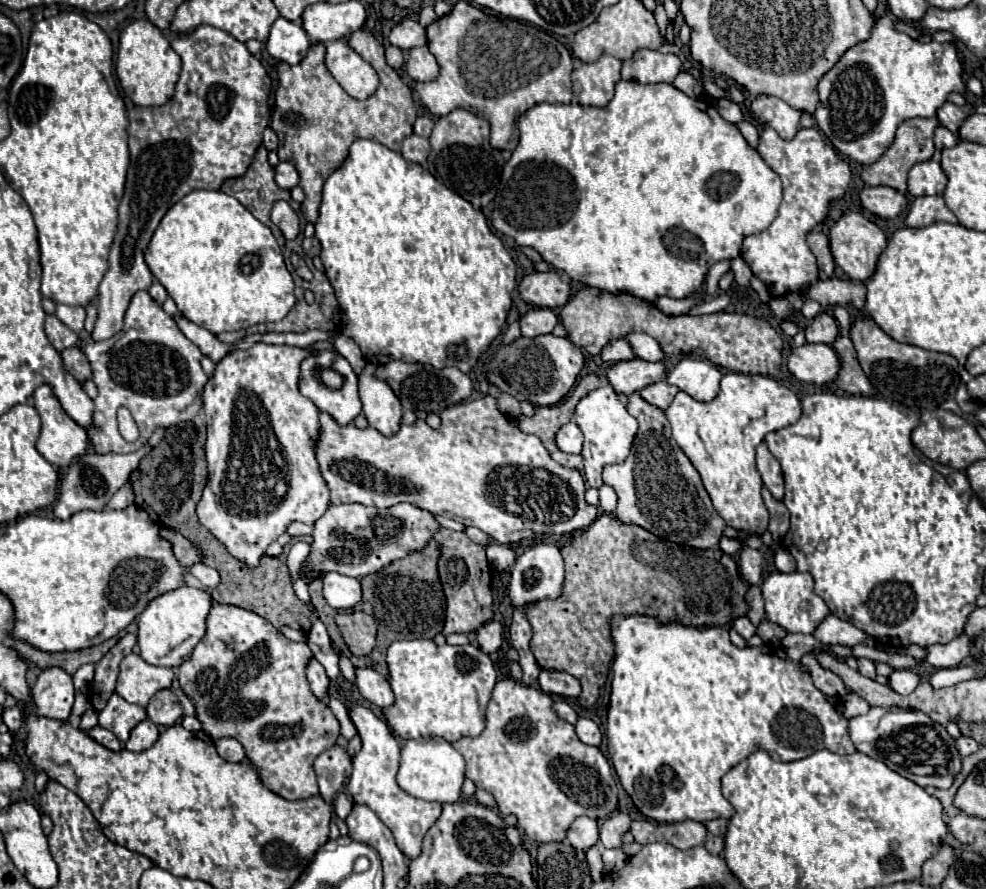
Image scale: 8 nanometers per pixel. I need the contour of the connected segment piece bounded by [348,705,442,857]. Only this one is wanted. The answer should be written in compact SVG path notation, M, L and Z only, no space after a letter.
M362 705L350 707L350 717L362 737L362 749L352 761L354 771L348 781L348 791L356 803L368 805L382 819L382 823L392 831L398 849L406 857L418 857L418 853L422 851L422 837L440 817L442 805L416 799L398 787L396 773L398 773L398 761L400 761L400 745L396 743L384 719L380 719L378 715L374 715L370 709Z

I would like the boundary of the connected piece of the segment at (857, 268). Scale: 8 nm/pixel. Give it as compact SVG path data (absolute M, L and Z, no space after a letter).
M848 213L848 215L842 215L842 219L838 219L836 225L830 229L830 249L832 249L834 261L842 267L842 271L850 279L866 281L868 277L872 277L878 257L886 249L886 235L878 225L874 225L860 213Z

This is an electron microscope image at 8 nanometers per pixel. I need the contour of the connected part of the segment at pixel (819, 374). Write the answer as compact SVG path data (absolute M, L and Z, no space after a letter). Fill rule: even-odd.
M804 343L790 349L788 371L798 381L822 385L838 375L838 357L828 344Z

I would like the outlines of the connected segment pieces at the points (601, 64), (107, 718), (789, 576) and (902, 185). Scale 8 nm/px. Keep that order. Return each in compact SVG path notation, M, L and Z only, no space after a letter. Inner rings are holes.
M602 55L596 63L582 63L572 71L572 85L578 103L606 107L614 97L614 85L620 81L622 61Z
M114 693L108 699L108 705L100 711L98 725L104 729L110 729L118 737L118 741L124 743L128 739L130 731L144 719L146 719L144 707L128 703L118 693Z
M772 573L768 575L762 585L762 597L766 603L766 617L772 623L782 625L788 633L814 633L816 625L830 613L826 603L812 591L814 581L810 573Z
M932 117L932 119L908 119L908 121L904 121L898 127L898 131L896 131L896 139L894 139L892 147L876 163L864 167L862 181L866 185L886 185L886 187L892 187L892 189L896 189L900 193L906 193L906 177L908 177L908 171L916 163L928 161L934 155L932 137L934 137L934 129L936 127L938 127L938 119L936 117Z

